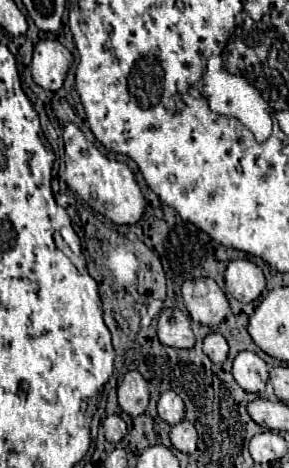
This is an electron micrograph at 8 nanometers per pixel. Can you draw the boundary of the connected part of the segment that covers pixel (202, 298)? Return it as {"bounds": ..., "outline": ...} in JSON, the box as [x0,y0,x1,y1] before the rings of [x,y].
{"bounds":[183,277,229,327],"outline":[[[197,277],[185,281],[183,287],[183,301],[193,321],[217,327],[229,313],[229,303],[223,289],[211,277]]]}

